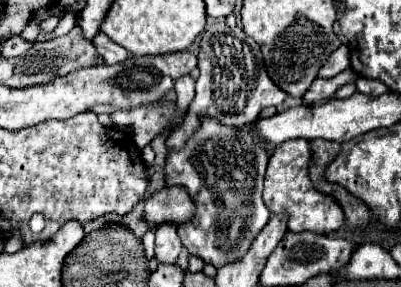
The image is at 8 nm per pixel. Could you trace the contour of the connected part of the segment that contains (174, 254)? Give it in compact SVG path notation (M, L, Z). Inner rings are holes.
M161 225L155 229L155 259L159 263L175 263L183 245L179 241L175 225Z

